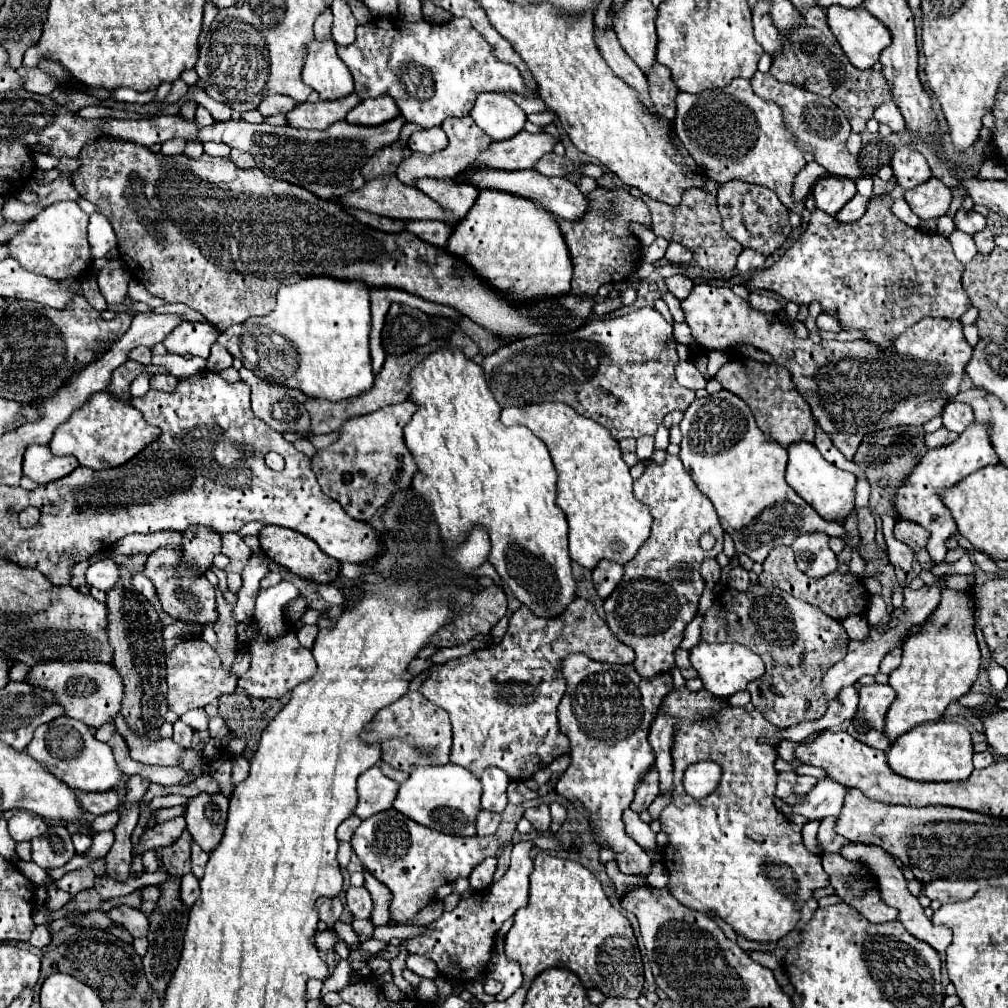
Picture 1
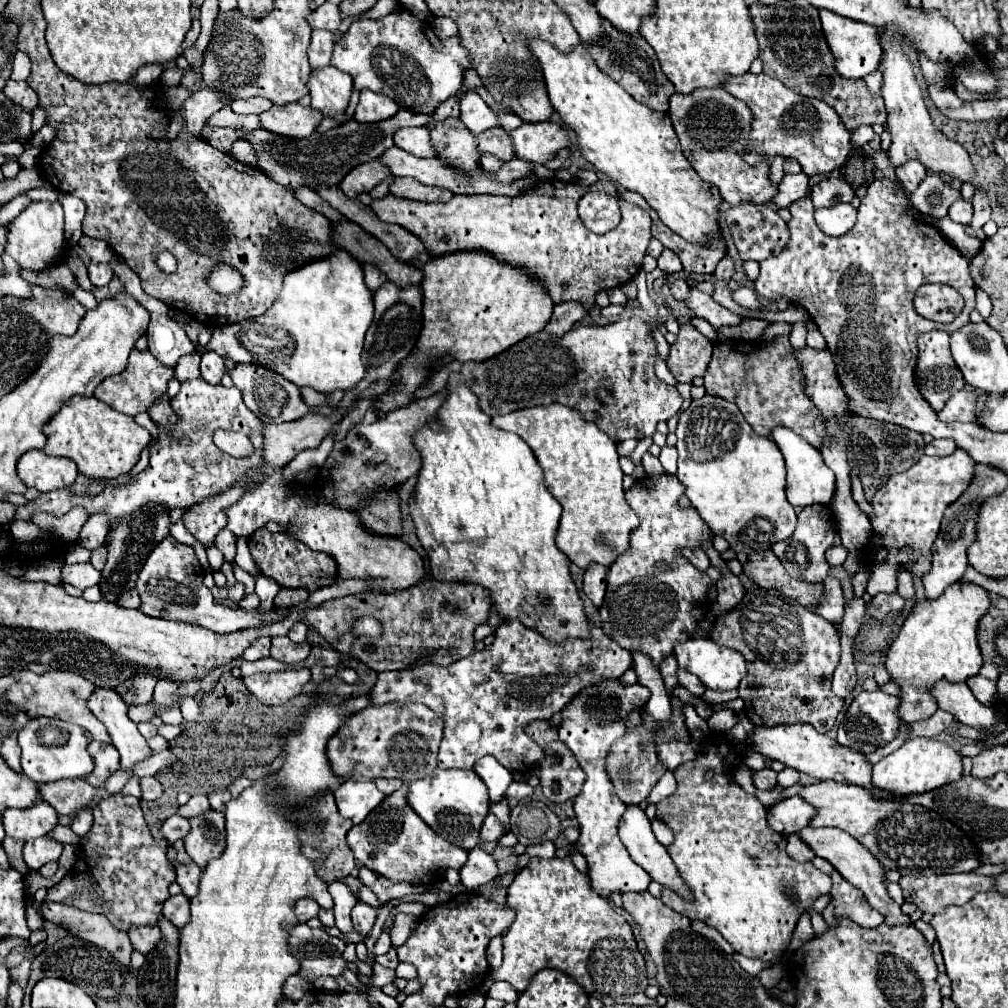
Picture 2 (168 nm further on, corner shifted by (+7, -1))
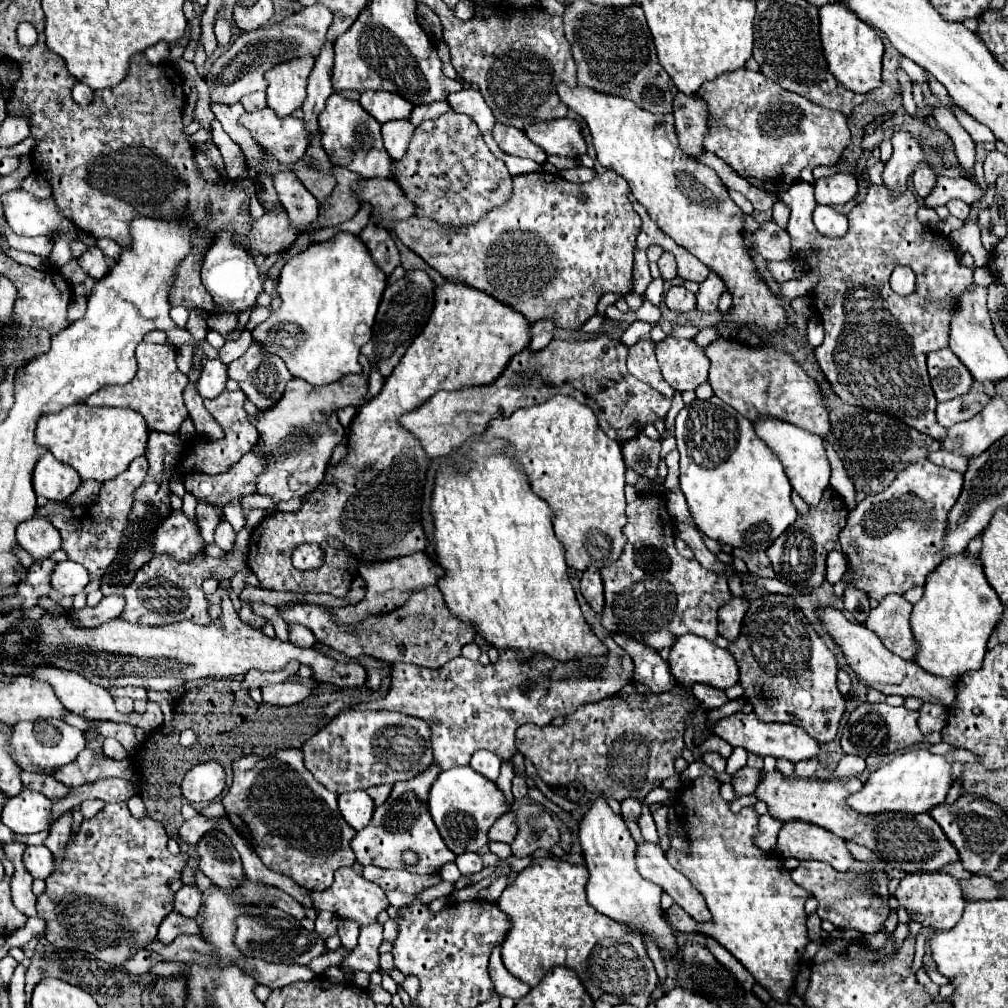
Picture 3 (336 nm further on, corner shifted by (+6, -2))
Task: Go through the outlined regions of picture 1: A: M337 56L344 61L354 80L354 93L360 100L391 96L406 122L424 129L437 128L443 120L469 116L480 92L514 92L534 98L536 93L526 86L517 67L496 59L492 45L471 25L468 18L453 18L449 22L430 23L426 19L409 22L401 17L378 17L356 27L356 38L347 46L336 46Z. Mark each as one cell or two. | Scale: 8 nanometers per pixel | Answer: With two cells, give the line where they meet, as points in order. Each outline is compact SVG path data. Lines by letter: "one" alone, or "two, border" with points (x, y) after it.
A: one

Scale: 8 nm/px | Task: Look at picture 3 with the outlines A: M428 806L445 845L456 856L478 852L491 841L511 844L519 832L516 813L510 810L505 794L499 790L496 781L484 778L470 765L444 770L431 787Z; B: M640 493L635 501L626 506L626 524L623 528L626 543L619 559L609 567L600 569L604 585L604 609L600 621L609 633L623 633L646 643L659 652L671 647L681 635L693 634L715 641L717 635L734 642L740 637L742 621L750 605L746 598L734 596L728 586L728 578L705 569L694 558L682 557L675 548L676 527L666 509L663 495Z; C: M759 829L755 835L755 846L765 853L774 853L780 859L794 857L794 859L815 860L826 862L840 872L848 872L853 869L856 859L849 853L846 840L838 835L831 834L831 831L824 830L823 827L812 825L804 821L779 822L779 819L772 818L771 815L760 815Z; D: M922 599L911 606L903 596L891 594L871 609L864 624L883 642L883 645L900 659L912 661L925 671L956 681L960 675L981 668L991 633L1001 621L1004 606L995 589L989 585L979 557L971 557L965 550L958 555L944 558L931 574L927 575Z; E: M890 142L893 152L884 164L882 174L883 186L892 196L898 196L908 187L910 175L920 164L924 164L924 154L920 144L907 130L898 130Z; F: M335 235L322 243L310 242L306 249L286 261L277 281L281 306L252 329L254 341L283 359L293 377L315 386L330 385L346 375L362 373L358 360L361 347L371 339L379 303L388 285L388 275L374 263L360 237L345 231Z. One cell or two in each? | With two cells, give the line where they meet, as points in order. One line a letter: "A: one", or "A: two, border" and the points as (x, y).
A: two, border (509, 809), (488, 829), (487, 837), (489, 841)
B: two, border (733, 595), (717, 610), (718, 634)
C: two, border (783, 822), (778, 829), (773, 852)
D: two, border (912, 606), (909, 616), (910, 627), (915, 642), (919, 647), (915, 653), (915, 661)
E: one
F: one

